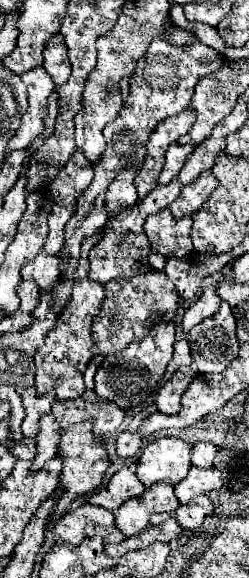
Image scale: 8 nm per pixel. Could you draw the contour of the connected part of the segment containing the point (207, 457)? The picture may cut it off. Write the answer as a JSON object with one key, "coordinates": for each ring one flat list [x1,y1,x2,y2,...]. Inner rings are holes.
{"coordinates":[[197,442,191,448,191,466,197,468,211,468,213,466,213,458,217,452,217,446,213,446,211,442]]}

